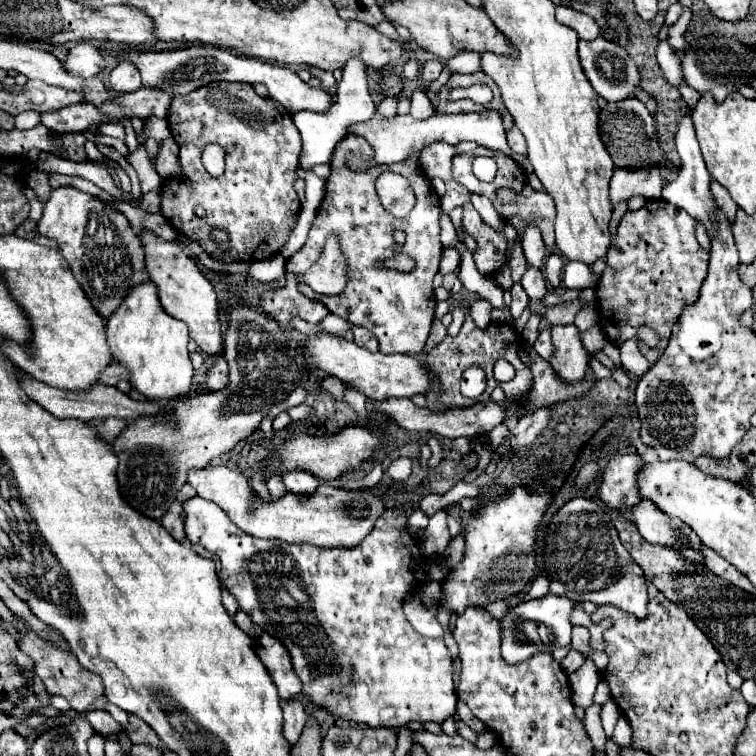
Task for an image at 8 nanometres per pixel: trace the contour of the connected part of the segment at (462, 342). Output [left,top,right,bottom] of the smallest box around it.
[428,314,532,408]

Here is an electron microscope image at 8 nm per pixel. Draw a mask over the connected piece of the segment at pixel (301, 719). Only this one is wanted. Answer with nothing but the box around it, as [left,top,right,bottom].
[282,702,306,746]

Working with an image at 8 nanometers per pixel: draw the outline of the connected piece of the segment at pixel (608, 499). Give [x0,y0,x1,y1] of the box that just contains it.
[598,454,644,508]

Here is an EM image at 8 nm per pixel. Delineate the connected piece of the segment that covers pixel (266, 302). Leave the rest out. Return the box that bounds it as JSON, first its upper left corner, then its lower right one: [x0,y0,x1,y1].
[260,274,330,330]

